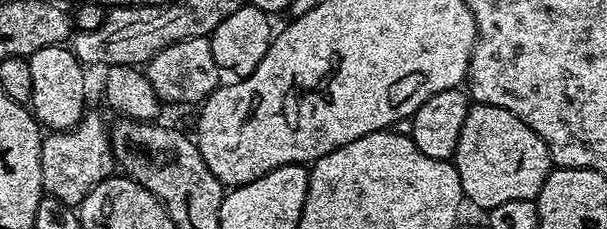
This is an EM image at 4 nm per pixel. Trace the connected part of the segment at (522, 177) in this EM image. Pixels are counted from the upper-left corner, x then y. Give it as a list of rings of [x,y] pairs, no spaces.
[[[477,103],[466,114],[454,163],[465,197],[483,210],[502,206],[502,202],[535,200],[554,167],[544,139],[530,130],[526,122],[510,114],[510,110]]]

